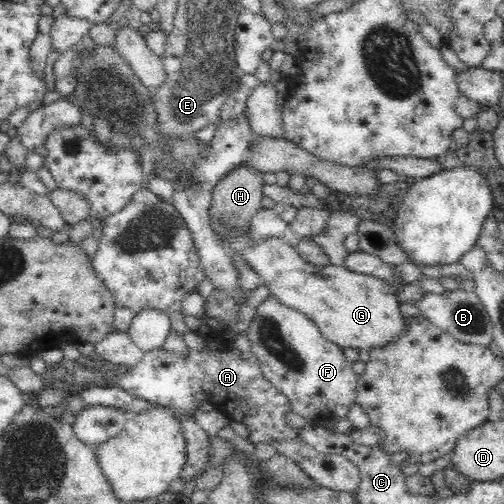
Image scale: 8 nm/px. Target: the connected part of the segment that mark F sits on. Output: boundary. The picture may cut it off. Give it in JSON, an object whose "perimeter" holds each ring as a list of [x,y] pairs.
{"perimeter":[[[271,294],[258,306],[257,312],[246,330],[246,335],[263,376],[274,387],[278,387],[278,391],[286,395],[286,399],[290,401],[290,410],[311,422],[337,421],[347,416],[357,396],[358,380],[354,374],[353,363],[344,357],[344,350],[341,347],[322,337],[320,329],[306,315],[302,315],[296,309],[286,307]]]}

